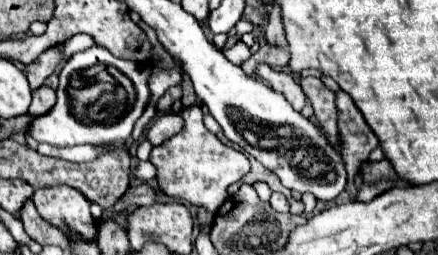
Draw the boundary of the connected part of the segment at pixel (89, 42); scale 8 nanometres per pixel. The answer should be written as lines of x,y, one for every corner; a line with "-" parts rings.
76,34
76,36
72,36
72,38
60,48
60,52
62,52
62,58
68,60
72,54
76,54
76,52
80,52
80,50
86,50
88,46
94,46
94,40
92,40
90,36
86,36
86,34

